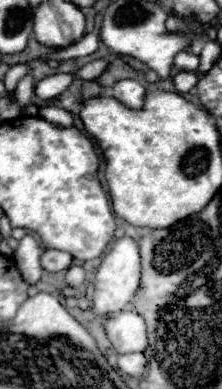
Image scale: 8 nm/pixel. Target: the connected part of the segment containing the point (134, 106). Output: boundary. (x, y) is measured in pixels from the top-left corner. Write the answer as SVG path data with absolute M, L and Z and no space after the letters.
M121 80L113 86L113 98L131 110L141 110L145 104L145 84L141 80Z

